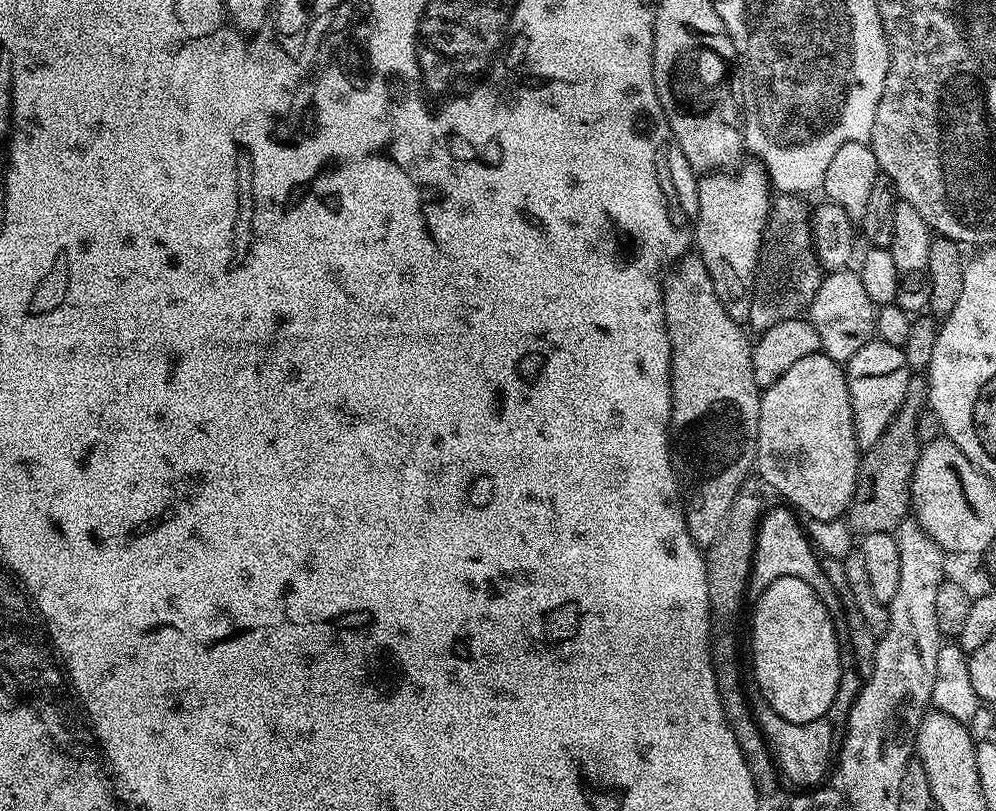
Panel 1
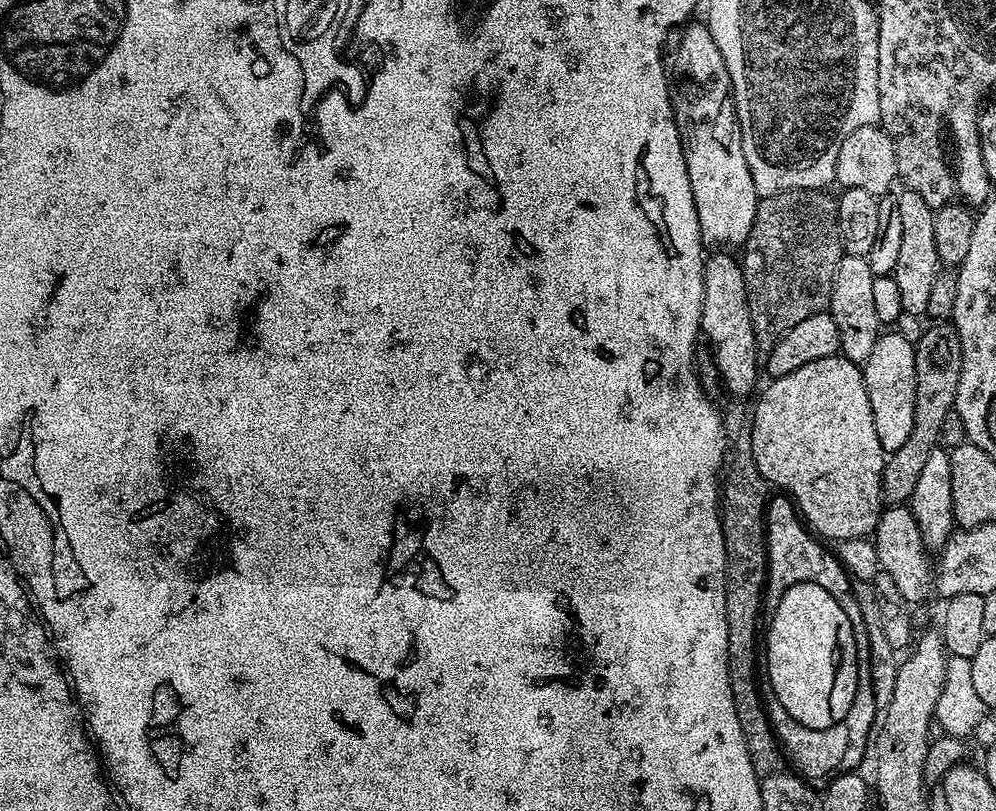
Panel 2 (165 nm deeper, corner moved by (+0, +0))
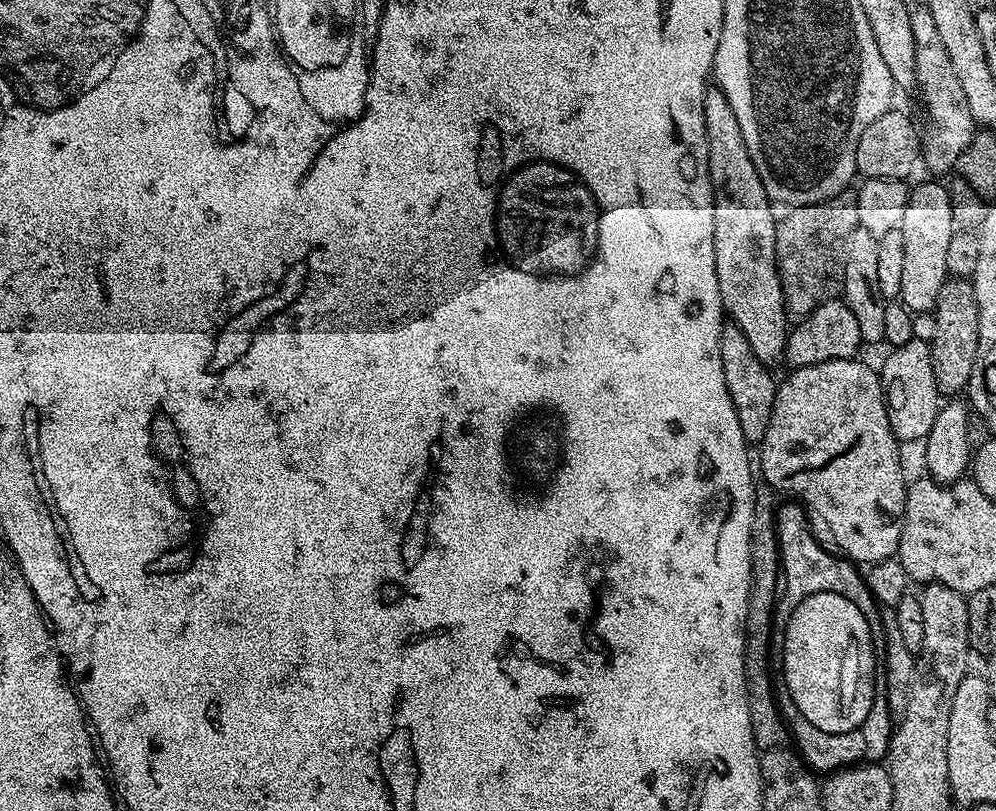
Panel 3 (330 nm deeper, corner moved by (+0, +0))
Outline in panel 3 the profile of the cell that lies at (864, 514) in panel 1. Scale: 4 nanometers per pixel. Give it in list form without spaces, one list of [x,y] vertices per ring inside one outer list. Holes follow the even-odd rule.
[[[949,278],[944,281],[936,303],[935,333],[931,340],[934,382],[941,397],[956,398],[967,389],[974,374],[978,354],[978,306],[971,279]]]

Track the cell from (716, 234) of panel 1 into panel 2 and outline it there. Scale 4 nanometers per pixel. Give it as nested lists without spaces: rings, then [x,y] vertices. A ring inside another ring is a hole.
[[[716,250],[704,261],[704,305],[700,319],[700,331],[703,339],[708,339],[712,346],[712,354],[716,358],[716,368],[724,379],[724,384],[736,396],[748,396],[755,393],[756,375],[762,372],[756,352],[754,330],[751,326],[750,306],[747,305],[746,282],[743,280],[743,270],[737,257],[727,256],[727,251]]]

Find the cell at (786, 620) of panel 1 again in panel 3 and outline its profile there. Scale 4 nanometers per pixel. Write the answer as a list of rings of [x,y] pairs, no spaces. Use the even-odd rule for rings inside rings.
[[[837,592],[810,594],[790,614],[784,631],[782,683],[790,690],[794,706],[802,710],[809,722],[830,734],[843,734],[860,729],[874,702],[874,646],[870,626],[856,601]]]

